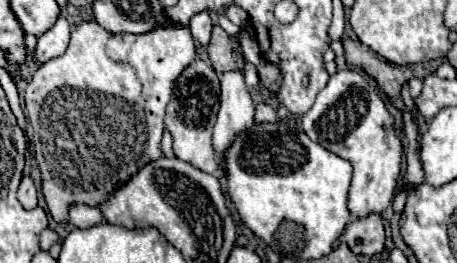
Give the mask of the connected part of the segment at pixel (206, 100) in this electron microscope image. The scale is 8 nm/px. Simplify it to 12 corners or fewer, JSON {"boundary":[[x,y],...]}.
{"boundary":[[198,58],[176,80],[166,128],[176,158],[220,170],[218,76]]}

